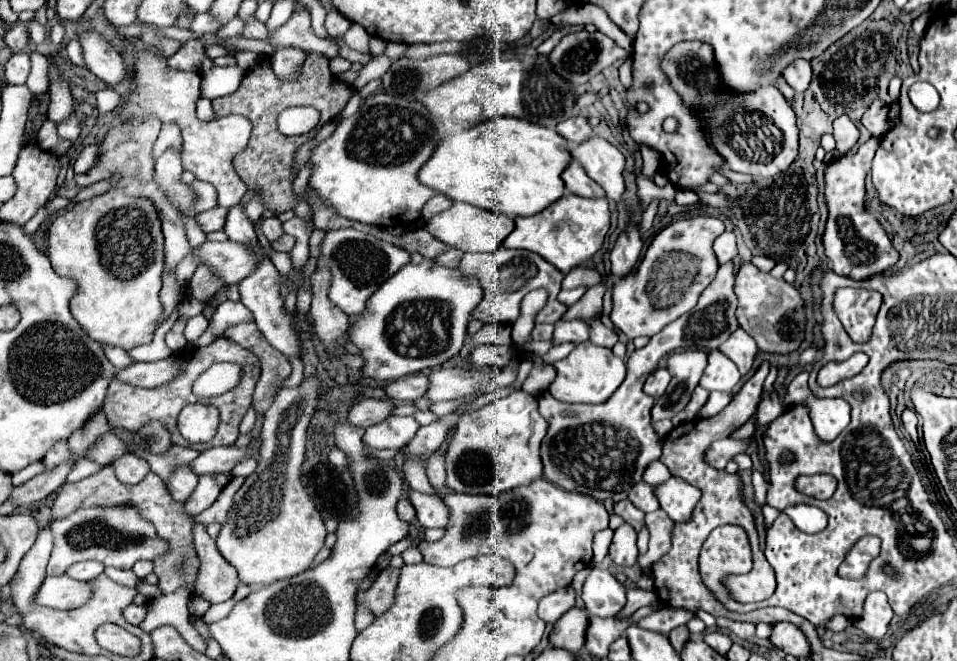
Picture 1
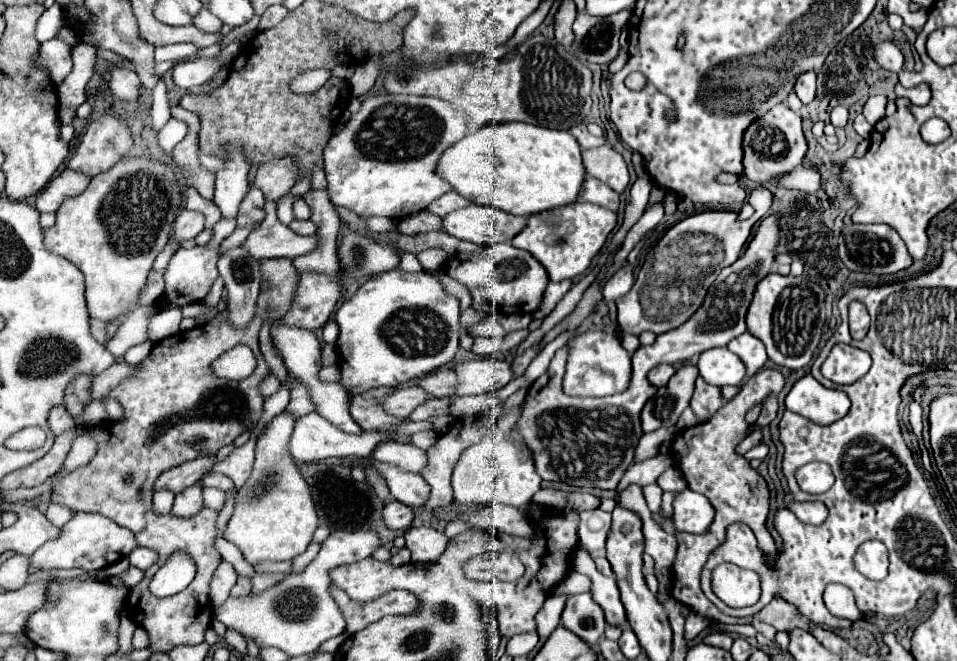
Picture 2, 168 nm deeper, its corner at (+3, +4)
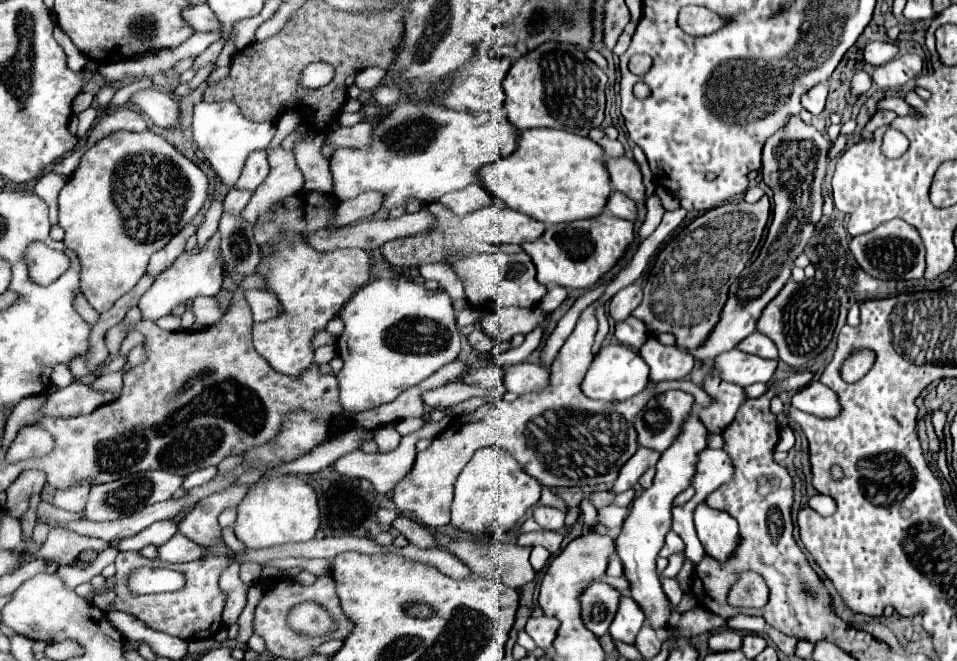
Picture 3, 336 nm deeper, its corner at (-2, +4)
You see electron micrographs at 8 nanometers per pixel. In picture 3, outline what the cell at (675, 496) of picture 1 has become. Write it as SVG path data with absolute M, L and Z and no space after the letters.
M700 503L694 509L694 525L698 539L710 557L726 561L732 555L738 545L738 525L734 517Z

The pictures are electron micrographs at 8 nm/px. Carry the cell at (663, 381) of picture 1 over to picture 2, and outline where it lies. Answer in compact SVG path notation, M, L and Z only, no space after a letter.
M661 363L661 365L657 365L657 367L653 367L653 369L649 371L649 381L651 381L653 385L657 385L657 387L665 387L673 373L675 373L675 367L673 367L673 365Z

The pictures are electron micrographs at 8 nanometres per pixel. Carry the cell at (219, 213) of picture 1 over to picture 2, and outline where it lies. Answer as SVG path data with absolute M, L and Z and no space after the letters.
M183 209L179 215L177 215L177 221L175 221L175 229L173 229L173 237L177 243L183 243L187 239L195 239L201 231L203 231L203 215L197 213L197 211L189 211L189 209Z

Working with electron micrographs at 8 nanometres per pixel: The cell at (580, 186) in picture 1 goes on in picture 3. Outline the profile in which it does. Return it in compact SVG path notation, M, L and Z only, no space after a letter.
M614 191L614 193L608 197L606 209L608 209L608 213L612 213L612 215L616 215L616 217L620 217L620 219L630 219L630 221L636 219L636 203L630 201L630 199L628 199L624 193L620 193L620 191Z

